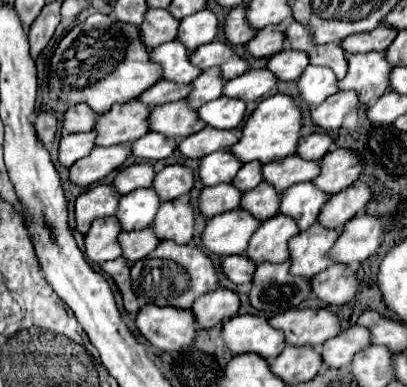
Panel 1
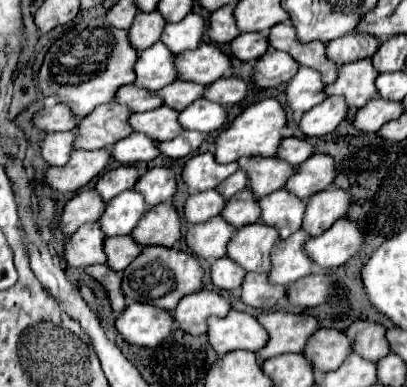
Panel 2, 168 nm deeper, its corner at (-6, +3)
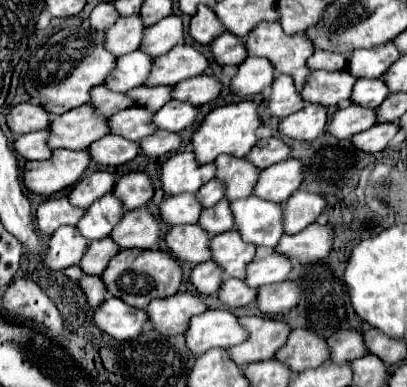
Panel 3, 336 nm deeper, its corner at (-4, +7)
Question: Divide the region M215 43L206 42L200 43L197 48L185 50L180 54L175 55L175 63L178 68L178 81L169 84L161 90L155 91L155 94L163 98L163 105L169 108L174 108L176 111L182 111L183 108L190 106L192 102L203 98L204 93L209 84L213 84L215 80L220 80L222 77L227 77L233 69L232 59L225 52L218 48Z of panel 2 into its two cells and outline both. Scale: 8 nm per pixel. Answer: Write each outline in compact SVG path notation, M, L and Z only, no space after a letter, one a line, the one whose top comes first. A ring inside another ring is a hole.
M200 43L197 48L175 55L178 78L203 86L227 77L233 69L232 59L215 43Z
M178 79L177 82L155 91L155 94L163 98L163 105L174 108L176 111L182 111L183 108L190 106L192 102L203 98L207 88L208 86Z

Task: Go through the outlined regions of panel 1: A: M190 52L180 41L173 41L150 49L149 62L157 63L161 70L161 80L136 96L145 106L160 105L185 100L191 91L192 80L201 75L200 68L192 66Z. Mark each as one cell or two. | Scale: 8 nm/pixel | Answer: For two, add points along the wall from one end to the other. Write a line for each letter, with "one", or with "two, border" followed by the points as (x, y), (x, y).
A: two, border (161, 80), (164, 79), (177, 84), (190, 84)

